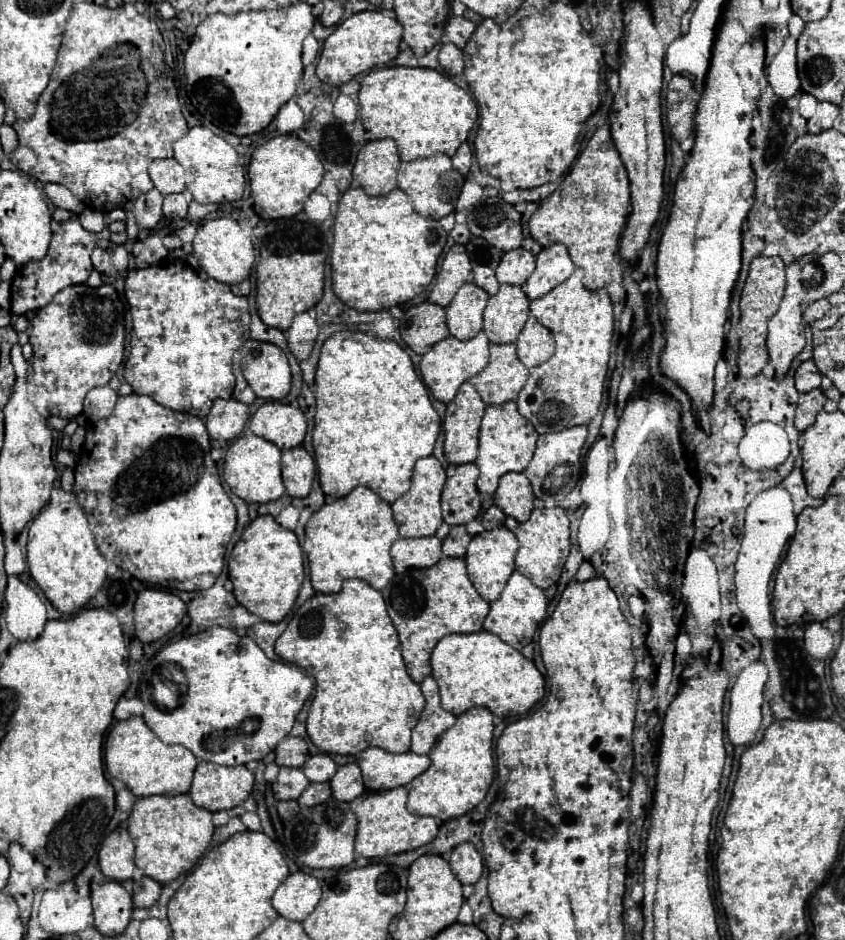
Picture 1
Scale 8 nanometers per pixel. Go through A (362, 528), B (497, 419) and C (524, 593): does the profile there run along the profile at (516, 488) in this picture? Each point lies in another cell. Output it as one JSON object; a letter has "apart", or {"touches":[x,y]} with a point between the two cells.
{"A":"apart","B":{"touches":[502,476]},"C":"apart"}

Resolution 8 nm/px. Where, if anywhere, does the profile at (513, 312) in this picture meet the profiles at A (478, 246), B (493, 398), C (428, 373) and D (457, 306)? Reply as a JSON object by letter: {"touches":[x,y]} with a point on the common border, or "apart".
{"A":{"touches":[497,291]},"B":{"touches":[501,343]},"C":{"touches":[486,336]},"D":{"touches":[483,313]}}

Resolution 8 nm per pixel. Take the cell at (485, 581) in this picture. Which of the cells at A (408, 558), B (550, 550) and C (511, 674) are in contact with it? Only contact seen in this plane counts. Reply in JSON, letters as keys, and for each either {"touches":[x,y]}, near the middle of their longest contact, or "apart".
{"A":"apart","B":{"touches":[517,541]},"C":"apart"}

